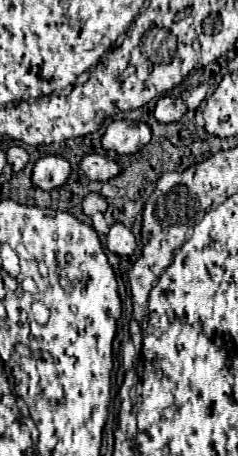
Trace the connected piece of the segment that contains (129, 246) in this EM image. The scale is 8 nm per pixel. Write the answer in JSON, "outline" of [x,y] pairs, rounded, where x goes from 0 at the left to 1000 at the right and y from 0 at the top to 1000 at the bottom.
{"outline":[[[479,489],[462,498],[445,542],[454,542],[454,550],[471,550],[487,559],[555,559],[571,546],[571,524],[563,524],[555,507],[529,502],[513,489]]]}

